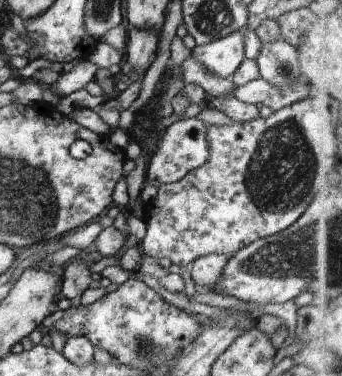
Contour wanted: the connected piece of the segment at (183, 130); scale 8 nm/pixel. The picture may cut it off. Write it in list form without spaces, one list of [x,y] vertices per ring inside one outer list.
[[[197,117],[181,119],[172,123],[158,137],[158,150],[152,156],[148,168],[146,184],[160,187],[161,185],[177,182],[187,176],[191,170],[203,166],[209,155],[207,144],[208,125]]]

